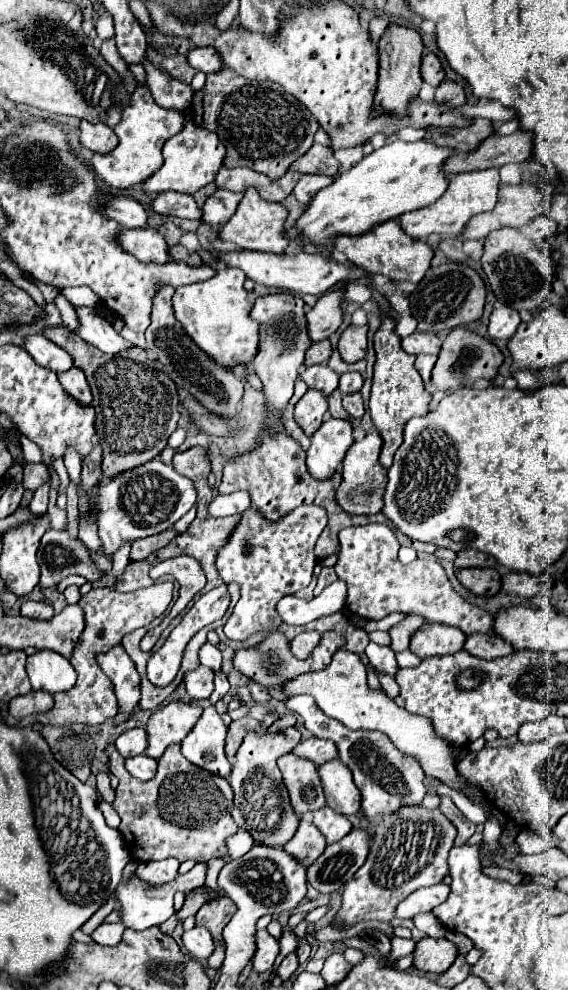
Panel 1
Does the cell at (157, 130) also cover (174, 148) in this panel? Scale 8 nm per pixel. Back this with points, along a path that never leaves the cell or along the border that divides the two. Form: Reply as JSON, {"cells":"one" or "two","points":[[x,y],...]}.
{"cells":"two","points":[[142,184],[146,183],[146,180],[149,180],[164,165],[164,144],[172,136],[177,136],[182,132],[185,128],[185,119],[187,117]]}

